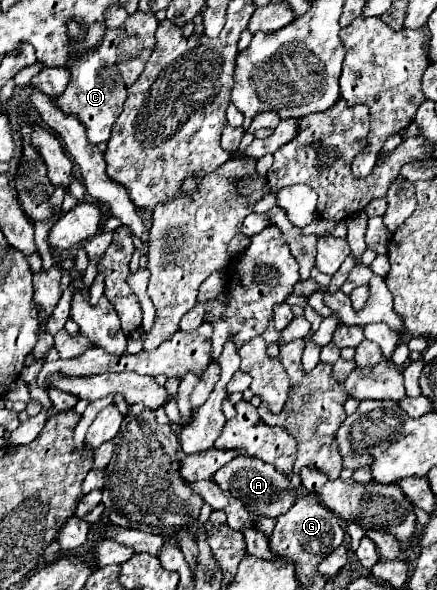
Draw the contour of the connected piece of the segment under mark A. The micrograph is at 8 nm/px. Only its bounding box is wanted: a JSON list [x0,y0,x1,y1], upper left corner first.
[212,456,300,518]

